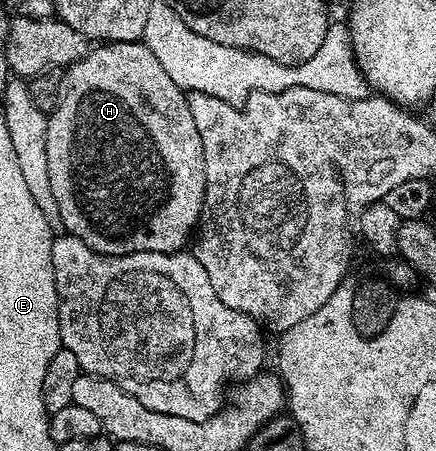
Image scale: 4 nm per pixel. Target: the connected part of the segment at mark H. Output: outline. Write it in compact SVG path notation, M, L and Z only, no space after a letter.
M143 41L138 43L110 43L101 42L99 45L93 46L87 55L84 55L67 68L66 74L62 79L62 90L58 105L48 115L48 128L46 129L46 165L50 172L50 190L54 192L54 198L58 205L58 213L60 214L60 227L65 232L74 237L78 237L82 241L86 241L86 245L90 245L90 249L94 249L104 255L126 255L134 253L146 253L153 251L154 253L174 253L175 251L183 252L184 247L193 238L194 232L197 230L198 224L201 222L204 214L204 190L206 189L206 161L202 153L202 137L198 137L198 125L194 125L194 116L190 114L190 105L185 92L181 91L178 85L174 85L174 81L170 81L170 77L166 73L166 69L162 69L162 65L158 62L158 57L154 57L154 53L150 53L150 49Z

